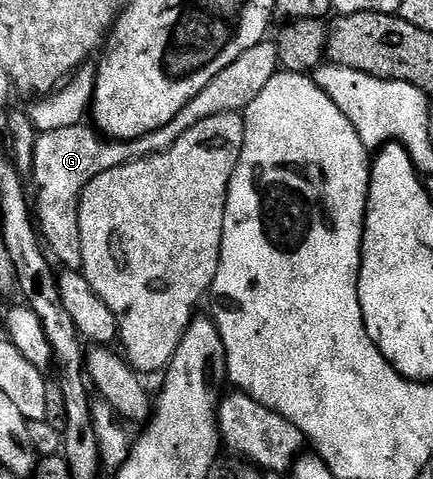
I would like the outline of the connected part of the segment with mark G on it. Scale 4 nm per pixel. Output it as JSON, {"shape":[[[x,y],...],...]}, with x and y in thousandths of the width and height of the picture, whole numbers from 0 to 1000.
{"shape":[[[610,84],[568,104],[547,125],[538,125],[538,134],[529,134],[529,142],[520,142],[520,150],[492,159],[492,167],[483,167],[483,175],[473,175],[473,184],[464,184],[464,192],[455,192],[455,200],[446,200],[446,209],[436,209],[436,217],[427,217],[427,225],[418,225],[418,234],[409,234],[409,242],[400,242],[400,251],[390,251],[390,259],[363,267],[351,280],[312,288],[305,296],[238,292],[229,305],[231,282],[201,259],[132,267],[132,276],[92,278],[81,292],[81,326],[74,334],[69,370],[81,376],[81,388],[76,380],[76,447],[85,457],[85,478],[115,537],[139,557],[189,566],[182,413],[192,407],[194,392],[224,365],[233,359],[252,359],[273,347],[312,338],[321,330],[351,330],[358,322],[381,317],[393,305],[409,301],[409,292],[418,292],[418,284],[427,284],[427,276],[436,276],[436,267],[446,267],[464,251],[483,251],[483,242],[550,238],[568,232],[570,221],[584,217],[584,209],[594,209],[594,200],[603,200],[603,184],[612,184],[612,175],[621,175],[621,167],[630,167],[630,159],[647,152],[647,146],[642,94],[633,86]]]}

